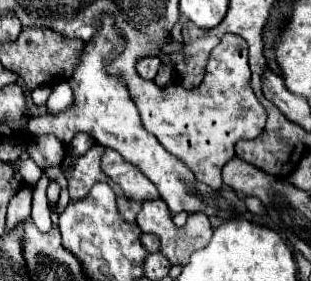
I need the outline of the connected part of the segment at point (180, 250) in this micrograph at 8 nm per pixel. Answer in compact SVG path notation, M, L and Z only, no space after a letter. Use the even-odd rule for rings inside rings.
M147 201L147 203L143 203L143 209L137 215L137 225L141 227L141 231L159 237L159 241L161 241L159 251L169 259L171 265L187 265L191 253L203 249L211 239L211 224L205 214L195 213L188 218L185 228L177 227L173 223L173 219L171 219L167 204L163 203L163 201Z

